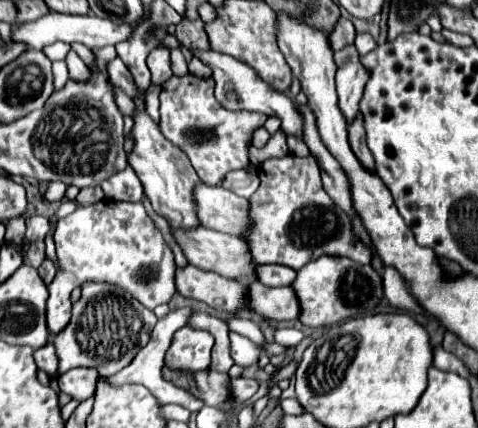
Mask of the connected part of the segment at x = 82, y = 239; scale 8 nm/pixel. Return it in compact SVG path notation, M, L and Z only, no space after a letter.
M101 201L87 207L77 207L71 215L61 219L55 229L55 245L61 271L47 285L47 329L51 335L57 335L63 325L71 319L71 291L81 287L83 281L113 281L115 285L123 285L141 305L147 309L155 309L161 303L169 303L175 293L175 261L169 245L165 243L161 231L145 213L143 203L125 203L125 201Z

